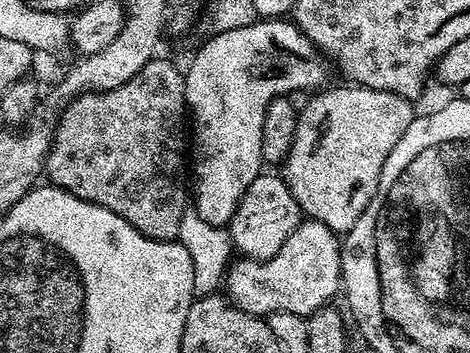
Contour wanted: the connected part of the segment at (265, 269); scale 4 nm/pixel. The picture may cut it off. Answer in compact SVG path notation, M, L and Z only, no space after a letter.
M311 220L301 221L294 232L278 248L278 252L269 258L246 258L237 257L229 265L226 275L226 294L232 299L232 303L251 314L267 316L270 312L294 312L305 316L314 313L318 308L329 305L332 297L342 290L342 275L340 272L340 252L342 249L341 239L326 224Z

